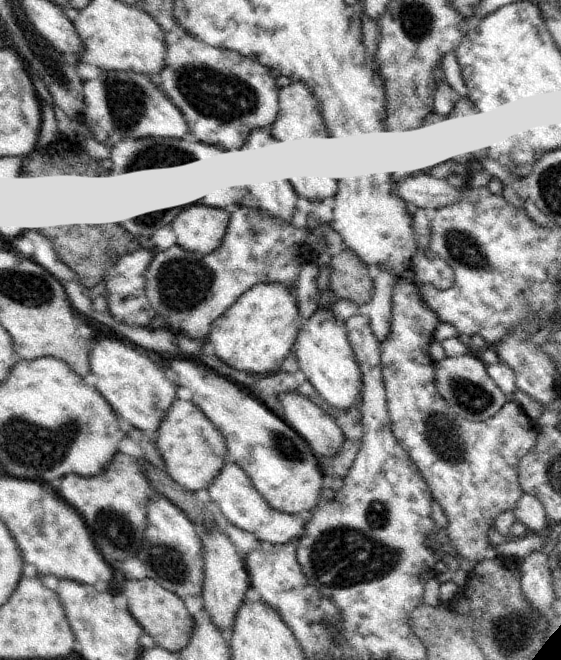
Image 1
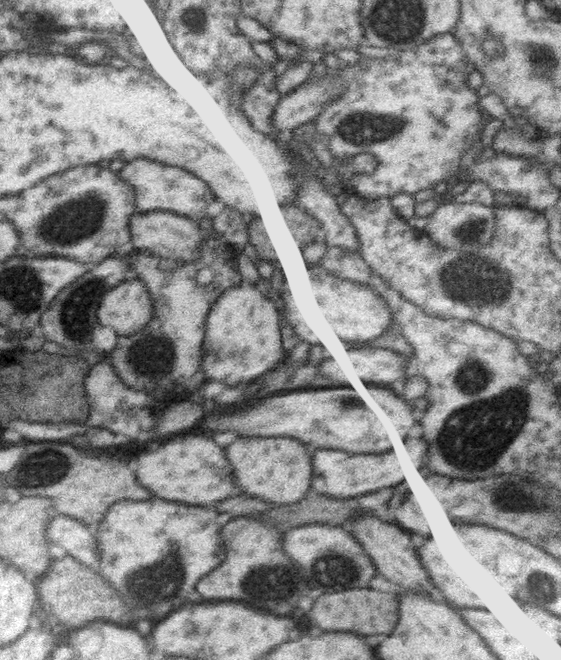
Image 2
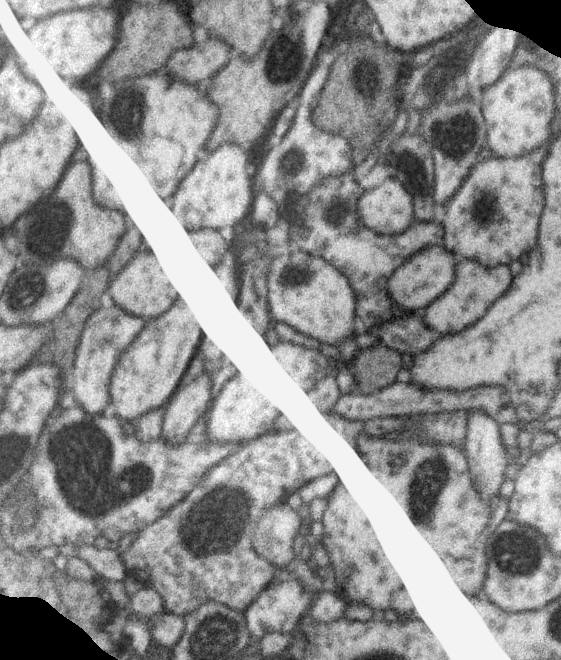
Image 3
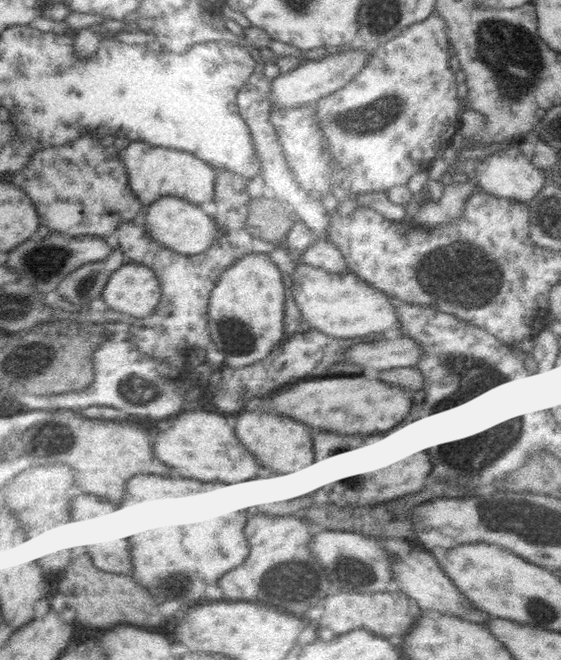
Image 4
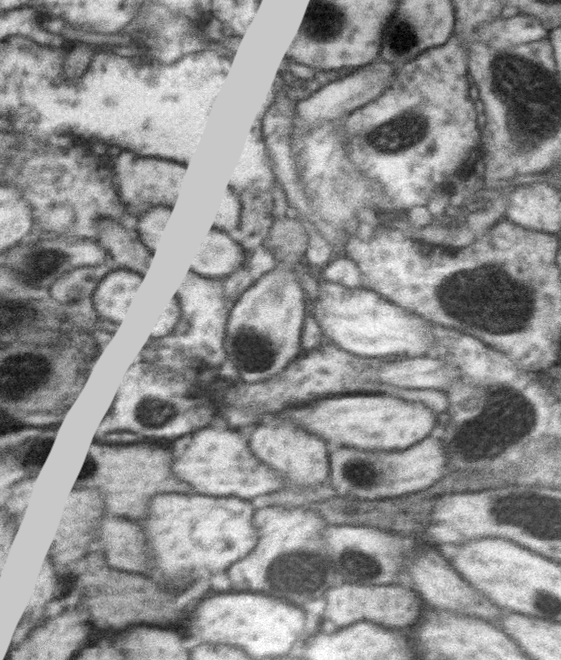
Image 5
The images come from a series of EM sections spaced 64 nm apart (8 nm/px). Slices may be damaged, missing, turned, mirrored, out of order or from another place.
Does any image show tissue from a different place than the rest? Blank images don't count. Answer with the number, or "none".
none

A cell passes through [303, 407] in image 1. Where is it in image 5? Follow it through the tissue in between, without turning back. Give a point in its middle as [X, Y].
[430, 373]

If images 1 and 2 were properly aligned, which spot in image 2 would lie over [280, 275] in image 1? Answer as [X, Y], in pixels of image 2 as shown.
[224, 285]

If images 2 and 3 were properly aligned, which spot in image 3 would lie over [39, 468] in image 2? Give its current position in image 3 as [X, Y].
[287, 55]

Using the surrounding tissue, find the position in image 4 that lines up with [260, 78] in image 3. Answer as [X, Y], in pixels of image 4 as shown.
[74, 453]

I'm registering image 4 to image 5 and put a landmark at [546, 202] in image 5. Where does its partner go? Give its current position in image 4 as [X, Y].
[520, 170]

